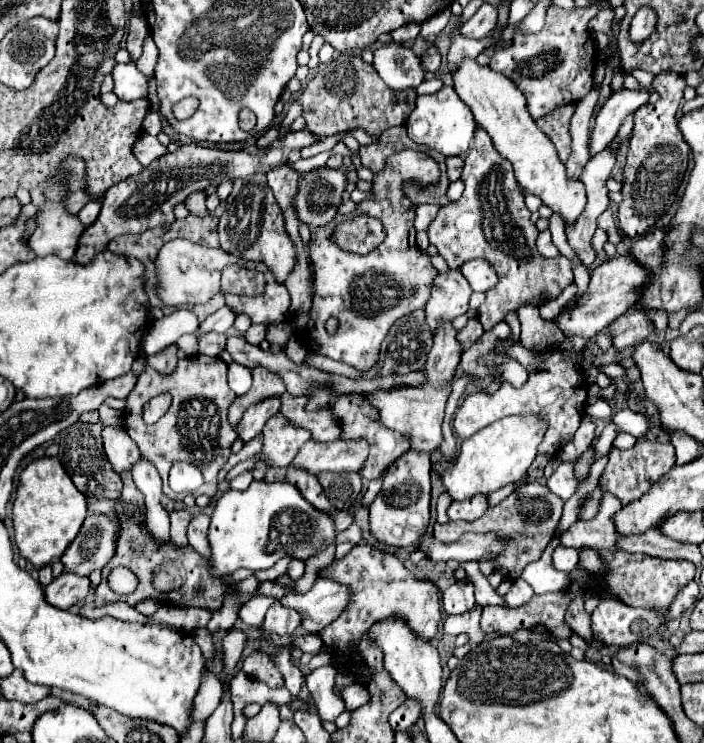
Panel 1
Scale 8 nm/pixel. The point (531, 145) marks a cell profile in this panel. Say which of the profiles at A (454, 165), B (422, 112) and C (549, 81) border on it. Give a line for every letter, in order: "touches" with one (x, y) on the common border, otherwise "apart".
A: apart
B: touches (464, 102)
C: touches (517, 89)

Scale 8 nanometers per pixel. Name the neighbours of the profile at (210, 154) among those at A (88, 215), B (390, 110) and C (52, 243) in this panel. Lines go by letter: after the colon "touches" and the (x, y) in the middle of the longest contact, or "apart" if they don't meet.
A: touches (97, 215)
B: touches (312, 133)
C: touches (77, 243)

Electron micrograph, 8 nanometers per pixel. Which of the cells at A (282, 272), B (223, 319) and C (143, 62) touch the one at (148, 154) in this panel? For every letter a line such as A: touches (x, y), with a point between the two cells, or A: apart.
A: apart
B: apart
C: apart

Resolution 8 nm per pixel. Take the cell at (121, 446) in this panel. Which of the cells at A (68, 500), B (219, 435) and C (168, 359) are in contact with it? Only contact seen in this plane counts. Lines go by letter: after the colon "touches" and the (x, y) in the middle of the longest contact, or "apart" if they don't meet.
A: apart
B: touches (132, 439)
C: apart

